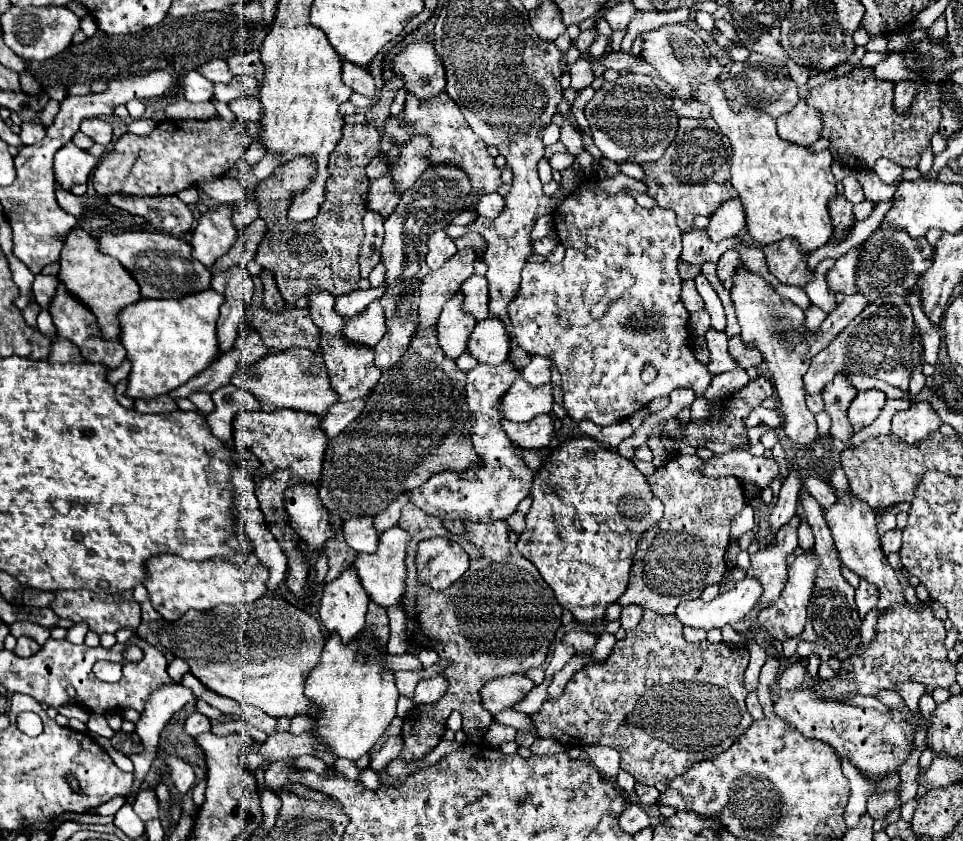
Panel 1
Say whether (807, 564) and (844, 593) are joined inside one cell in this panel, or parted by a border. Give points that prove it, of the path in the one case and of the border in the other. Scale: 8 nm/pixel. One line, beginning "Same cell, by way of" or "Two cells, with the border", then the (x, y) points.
Two cells, with the border (800, 635), (807, 624), (808, 604), (812, 599), (812, 594), (815, 592), (816, 572), (819, 572), (821, 564), (814, 547)

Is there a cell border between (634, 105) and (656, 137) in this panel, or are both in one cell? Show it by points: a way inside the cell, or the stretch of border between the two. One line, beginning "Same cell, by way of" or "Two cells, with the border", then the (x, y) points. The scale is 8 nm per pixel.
Same cell, by way of (642, 123)

